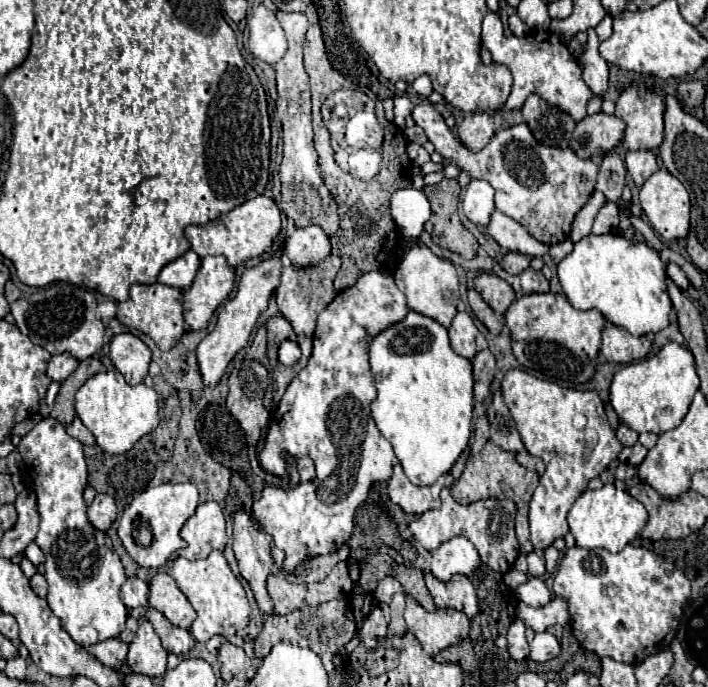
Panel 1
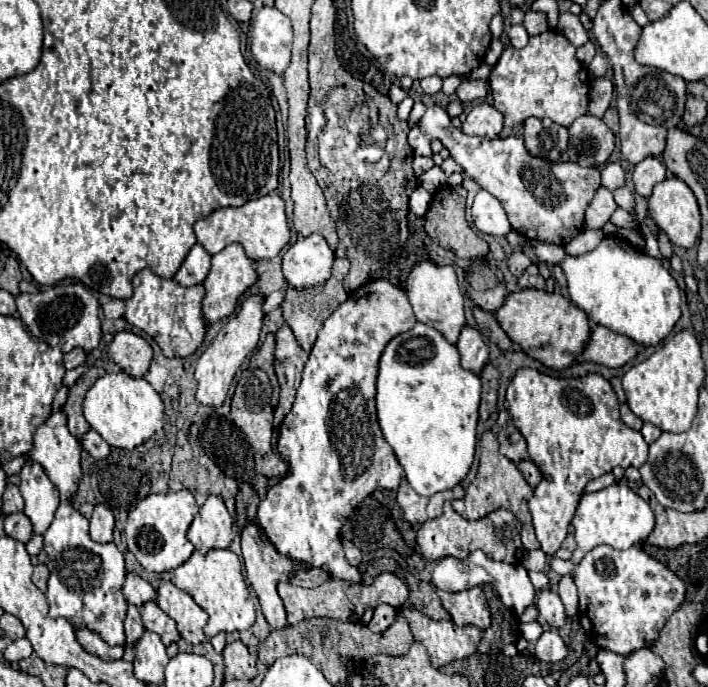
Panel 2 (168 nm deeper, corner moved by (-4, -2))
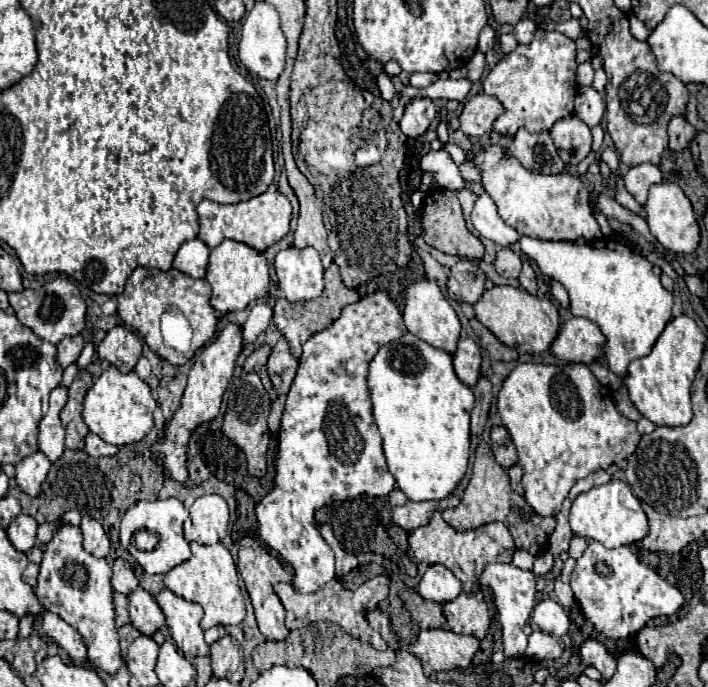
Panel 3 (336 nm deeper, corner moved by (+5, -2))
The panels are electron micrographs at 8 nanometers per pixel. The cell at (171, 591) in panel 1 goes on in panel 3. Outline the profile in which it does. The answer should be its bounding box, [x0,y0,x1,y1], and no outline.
[156,589,210,657]

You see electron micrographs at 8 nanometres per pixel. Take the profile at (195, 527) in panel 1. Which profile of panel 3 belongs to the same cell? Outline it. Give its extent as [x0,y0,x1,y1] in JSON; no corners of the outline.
[184,495,228,545]

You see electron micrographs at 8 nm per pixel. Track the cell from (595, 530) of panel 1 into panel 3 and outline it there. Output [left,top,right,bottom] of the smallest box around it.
[570,479,648,549]

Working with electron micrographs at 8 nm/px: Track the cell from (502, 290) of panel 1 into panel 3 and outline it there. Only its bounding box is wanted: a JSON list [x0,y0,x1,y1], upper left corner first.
[448,261,486,305]

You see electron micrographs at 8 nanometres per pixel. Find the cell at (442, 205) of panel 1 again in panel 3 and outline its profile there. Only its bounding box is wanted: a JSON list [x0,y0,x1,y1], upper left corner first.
[420,189,484,261]

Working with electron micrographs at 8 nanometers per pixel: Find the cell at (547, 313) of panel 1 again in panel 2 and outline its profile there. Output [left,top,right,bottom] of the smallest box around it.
[495,289,591,371]

